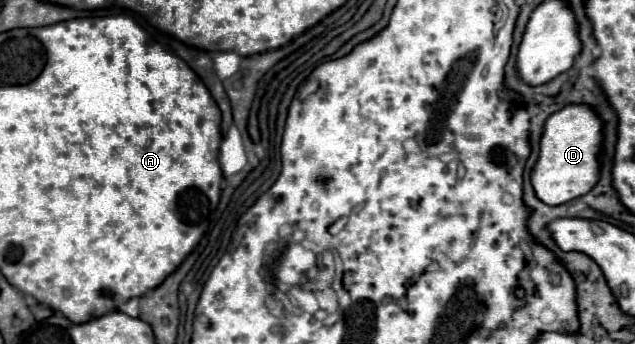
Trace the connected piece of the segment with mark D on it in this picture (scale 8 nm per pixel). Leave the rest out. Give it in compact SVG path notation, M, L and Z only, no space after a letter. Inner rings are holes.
M585 103L565 105L545 121L539 159L531 171L531 183L543 203L561 205L573 201L597 185L601 171L601 127L601 117Z

